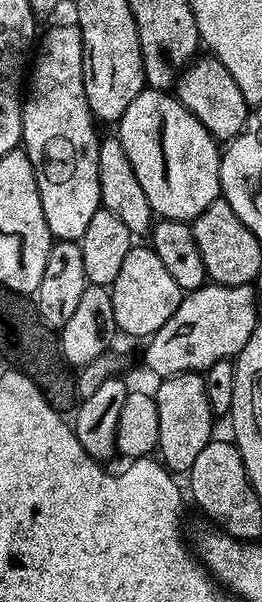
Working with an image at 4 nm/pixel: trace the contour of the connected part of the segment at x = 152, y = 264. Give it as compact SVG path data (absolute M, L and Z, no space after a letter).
M134 245L129 248L123 266L119 269L119 277L115 277L111 290L118 332L126 331L129 335L145 335L144 337L153 336L173 316L183 298L179 285L175 285L171 273L167 273L163 261L159 261L149 245Z

